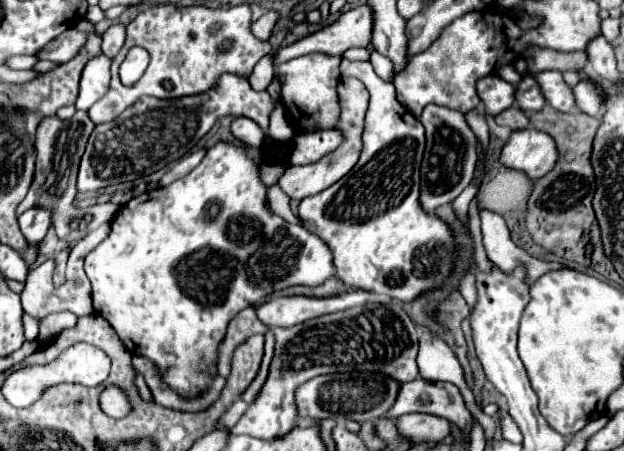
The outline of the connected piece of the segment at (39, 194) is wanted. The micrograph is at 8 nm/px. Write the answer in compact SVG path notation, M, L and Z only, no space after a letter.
M76 112L70 120L60 120L58 116L46 116L38 128L36 128L36 152L38 152L38 160L36 160L36 176L32 182L32 188L28 190L24 202L16 209L17 217L34 206L42 206L42 208L56 208L56 216L52 218L52 226L58 232L58 238L68 240L68 210L74 208L74 194L68 196L70 192L76 192L74 184L76 178L72 182L72 178L68 176L68 172L78 172L80 166L80 158L84 154L86 142L90 132L94 130L94 122L88 118L86 112Z

